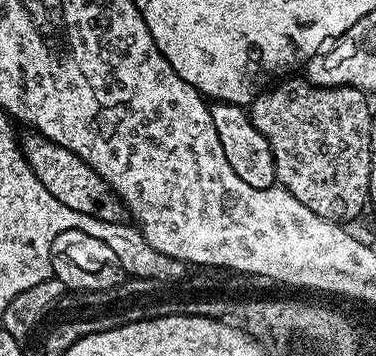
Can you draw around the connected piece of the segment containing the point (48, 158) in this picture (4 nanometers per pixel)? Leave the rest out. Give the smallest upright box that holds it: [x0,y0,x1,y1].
[21,132,124,221]

